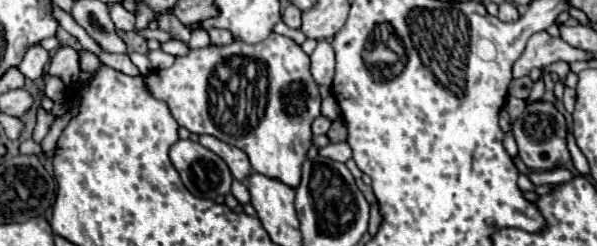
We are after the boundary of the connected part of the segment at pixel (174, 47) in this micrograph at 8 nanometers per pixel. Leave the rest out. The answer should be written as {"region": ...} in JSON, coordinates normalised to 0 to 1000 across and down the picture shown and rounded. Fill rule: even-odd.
{"region":[[[281,167],[281,175],[271,175],[271,207],[298,232],[298,224],[308,224],[315,207],[315,191],[305,167]]]}

